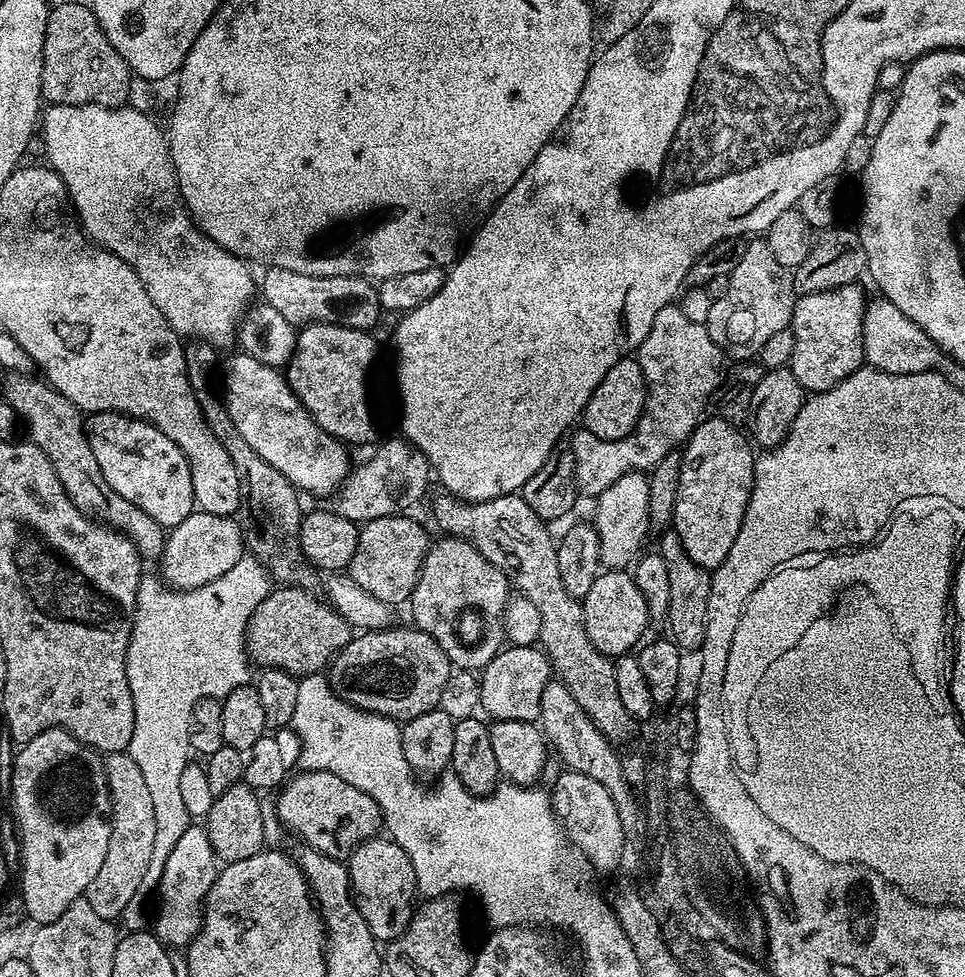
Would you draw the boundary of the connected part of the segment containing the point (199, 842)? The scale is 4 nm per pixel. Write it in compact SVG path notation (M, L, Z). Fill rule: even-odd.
M189 823L186 834L178 838L174 850L170 850L170 858L166 858L166 866L162 870L162 878L158 885L160 909L156 912L156 928L154 935L165 945L181 944L187 946L200 930L202 905L208 891L218 875L216 851L210 846L207 827Z

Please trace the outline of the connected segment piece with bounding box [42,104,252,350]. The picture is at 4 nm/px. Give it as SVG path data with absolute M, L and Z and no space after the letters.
M54 104L45 107L42 112L42 128L44 124L44 156L48 159L46 164L59 178L67 199L68 196L72 199L72 204L76 207L76 216L80 219L78 221L80 231L97 248L103 248L105 252L117 256L138 274L146 294L150 294L154 306L158 306L162 318L166 318L168 325L176 331L176 335L181 338L191 338L193 341L204 341L217 350L223 350L231 340L233 343L237 339L240 321L250 304L248 299L252 296L252 276L248 273L249 265L239 256L234 256L222 246L218 246L193 224L192 217L188 215L185 205L181 203L176 193L178 181L172 166L172 153L168 151L165 129L161 125L159 128L151 118L149 113L139 112L129 106L107 108L101 104Z

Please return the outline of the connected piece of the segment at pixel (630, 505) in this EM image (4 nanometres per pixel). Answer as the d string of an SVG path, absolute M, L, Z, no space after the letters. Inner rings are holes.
M637 471L628 472L614 482L595 501L594 527L600 539L599 563L608 570L624 570L641 555L644 535L650 532L648 520L649 477Z

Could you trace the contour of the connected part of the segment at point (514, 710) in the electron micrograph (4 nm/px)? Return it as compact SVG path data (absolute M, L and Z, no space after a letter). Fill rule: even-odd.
M505 647L479 673L480 703L483 711L488 711L492 720L535 721L540 715L542 694L552 675L552 665L539 647Z

